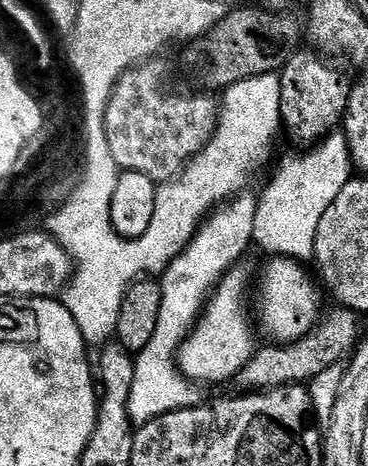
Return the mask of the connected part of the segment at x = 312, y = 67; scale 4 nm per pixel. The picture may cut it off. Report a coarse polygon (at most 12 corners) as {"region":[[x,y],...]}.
{"region":[[300,48],[278,73],[299,148],[342,123],[352,79]]}

